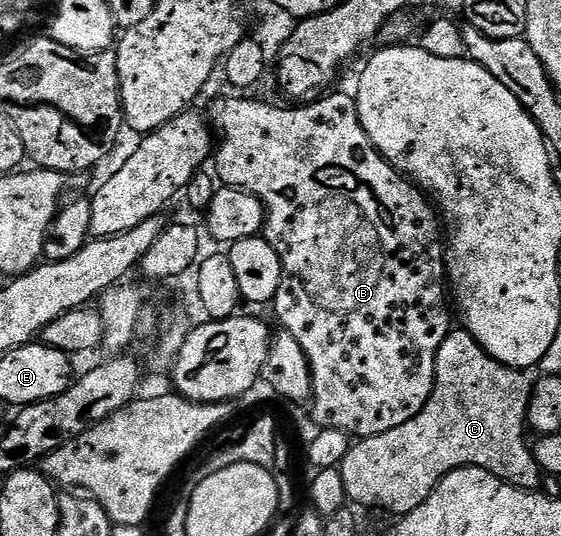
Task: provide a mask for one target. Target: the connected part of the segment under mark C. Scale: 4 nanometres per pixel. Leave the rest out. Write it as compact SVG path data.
M451 330L438 348L434 389L424 410L420 410L416 418L404 422L404 426L396 426L396 430L359 439L343 458L340 471L347 497L355 505L379 508L382 512L391 512L394 518L401 518L427 500L449 472L461 468L483 468L525 492L535 491L539 487L537 484L544 479L544 473L536 462L531 441L526 441L526 411L532 387L526 376L525 371L509 368L489 356L470 332Z

